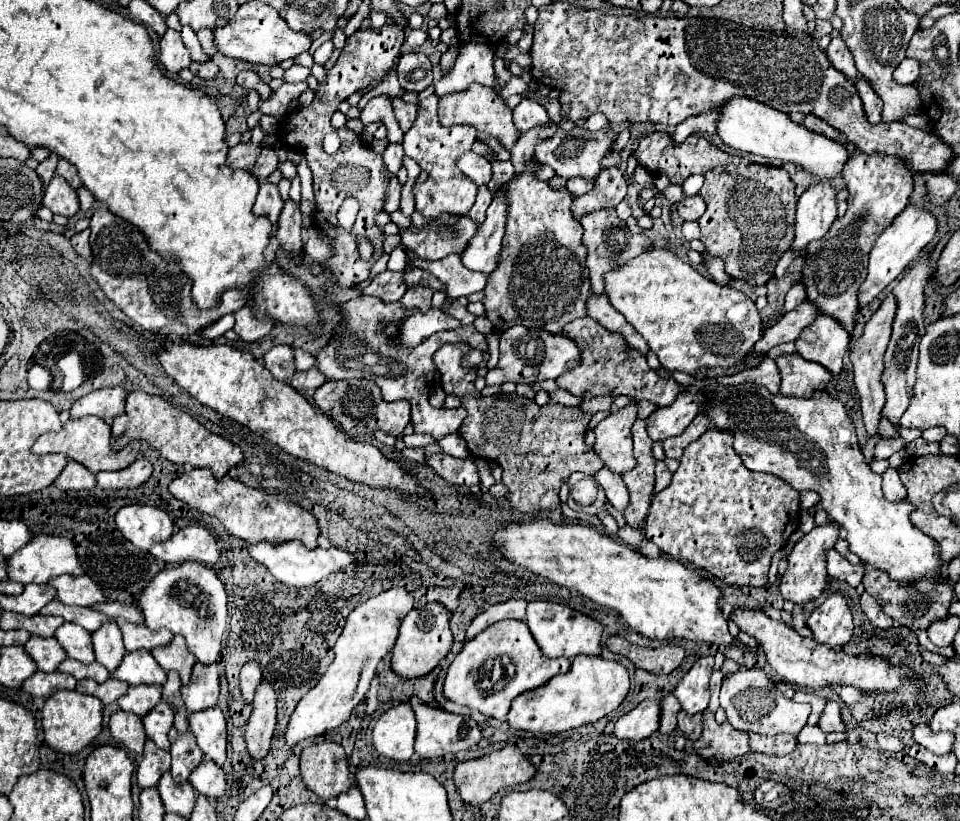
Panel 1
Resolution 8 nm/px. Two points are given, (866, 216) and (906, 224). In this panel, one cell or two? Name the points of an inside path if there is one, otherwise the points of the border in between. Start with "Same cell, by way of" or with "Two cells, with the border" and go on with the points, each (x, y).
Two cells, with the border (869, 257), (876, 240), (880, 238), (886, 228), (892, 225), (892, 222), (897, 219), (898, 214), (901, 214), (906, 209), (906, 206), (910, 205)

